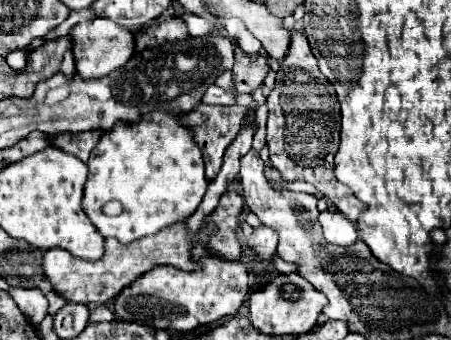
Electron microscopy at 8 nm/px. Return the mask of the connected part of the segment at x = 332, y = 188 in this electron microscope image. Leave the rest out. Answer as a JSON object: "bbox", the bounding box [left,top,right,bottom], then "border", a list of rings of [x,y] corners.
{"bbox":[267,31,363,223],"border":[[[301,31],[293,33],[295,41],[291,41],[291,53],[281,61],[275,89],[267,97],[269,163],[281,173],[283,181],[307,181],[315,185],[337,207],[337,211],[355,223],[359,213],[363,213],[363,203],[333,175],[333,157],[339,147],[341,129],[339,101],[333,85],[321,75],[307,37]]]}

